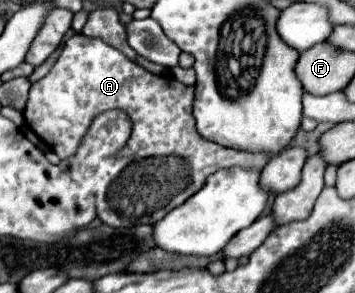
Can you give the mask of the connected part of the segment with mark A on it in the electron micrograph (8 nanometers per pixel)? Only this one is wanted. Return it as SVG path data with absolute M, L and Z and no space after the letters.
M83 34L69 38L51 72L31 86L23 116L27 126L45 144L49 144L59 158L69 158L76 153L93 119L107 110L123 110L133 122L127 144L113 156L105 158L99 166L101 188L99 188L99 200L97 200L97 216L113 228L155 224L173 208L181 206L187 198L191 198L205 184L207 176L211 176L213 172L221 168L231 168L231 166L261 170L271 158L269 152L261 154L261 152L231 150L201 138L199 132L195 130L195 118L191 114L193 86L185 86L169 74L151 74L137 62L123 56L113 46L105 44L103 40L87 38Z

